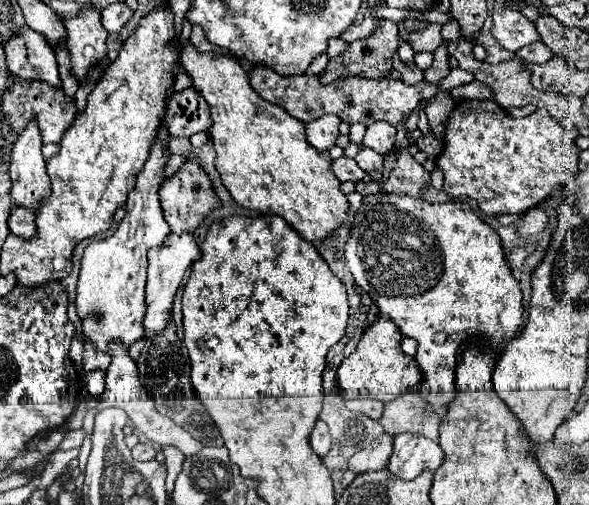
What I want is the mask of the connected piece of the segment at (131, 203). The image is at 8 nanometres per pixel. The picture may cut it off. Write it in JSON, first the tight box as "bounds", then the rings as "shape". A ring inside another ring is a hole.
{"bounds":[75,123,169,353],"shape":[[[165,123],[161,125],[161,131],[151,147],[149,159],[145,163],[145,167],[141,169],[141,173],[137,175],[137,185],[135,189],[129,193],[127,203],[125,203],[125,217],[121,221],[121,225],[117,227],[117,231],[107,237],[107,239],[99,239],[93,241],[85,247],[83,257],[81,257],[81,271],[79,271],[79,279],[77,279],[77,297],[75,297],[75,307],[77,307],[77,315],[83,323],[83,335],[85,339],[93,345],[95,351],[101,353],[109,353],[109,343],[111,341],[119,341],[125,349],[129,349],[129,345],[133,345],[137,339],[141,339],[141,319],[145,315],[145,281],[147,281],[147,251],[153,245],[161,245],[165,241],[165,237],[169,235],[169,225],[163,217],[163,209],[159,205],[157,199],[157,189],[159,185],[165,181],[163,177],[163,167],[167,163],[167,155],[165,155],[165,147],[169,141],[169,135],[165,133]]]}

